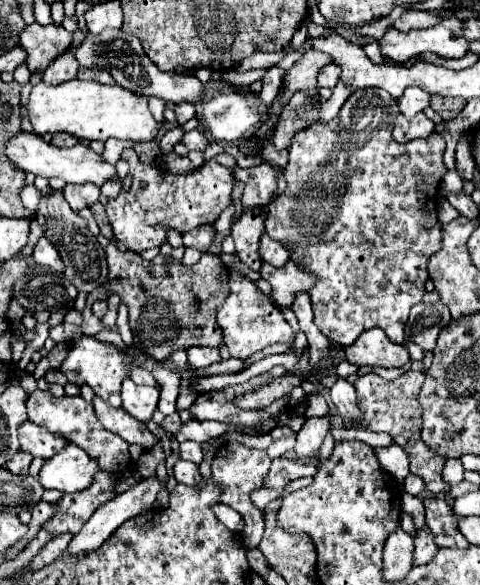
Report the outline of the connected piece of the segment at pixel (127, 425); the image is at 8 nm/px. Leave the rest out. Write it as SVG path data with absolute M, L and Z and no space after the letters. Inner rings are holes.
M97 397L93 399L93 407L95 407L97 419L101 421L101 425L107 431L125 439L129 445L137 443L143 449L151 449L155 443L159 443L159 439L143 423L137 423L137 419L133 419L127 411L115 409L107 401L97 399Z

